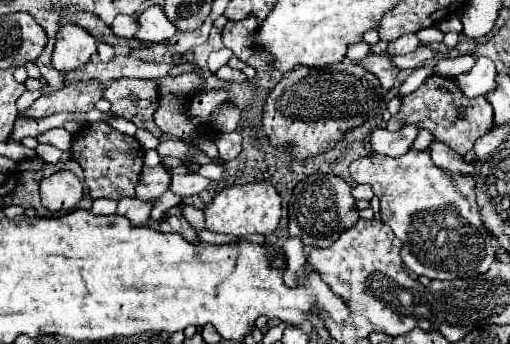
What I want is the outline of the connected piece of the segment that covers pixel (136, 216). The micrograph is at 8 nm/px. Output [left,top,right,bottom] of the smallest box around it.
[116,198,156,226]

